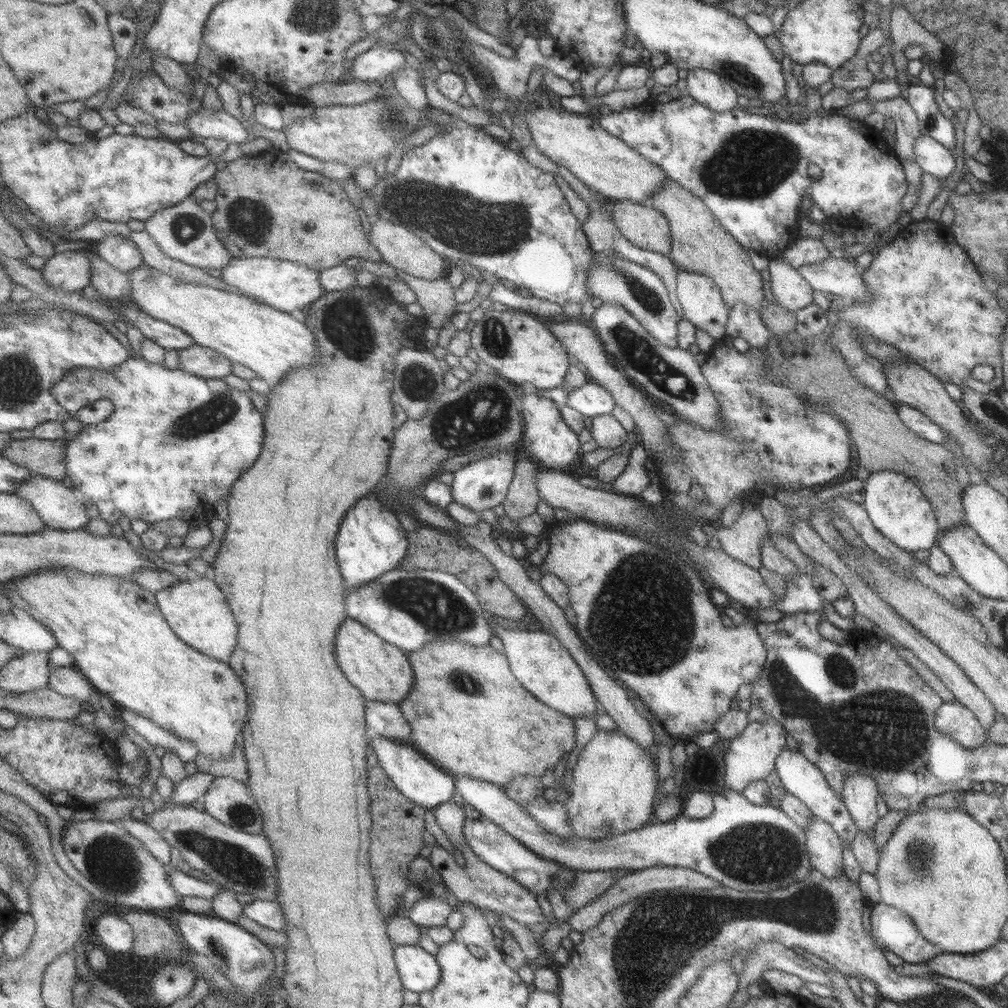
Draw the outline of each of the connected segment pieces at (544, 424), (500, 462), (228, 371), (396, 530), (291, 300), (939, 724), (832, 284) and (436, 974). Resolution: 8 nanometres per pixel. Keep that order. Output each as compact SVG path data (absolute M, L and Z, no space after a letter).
M524 386L524 408L526 408L526 438L519 450L526 452L528 457L538 461L546 469L569 469L580 452L578 433L568 425L562 410L556 401L546 398L545 395L535 393L532 388Z
M512 449L510 453L496 453L492 457L472 462L455 474L453 482L455 502L469 506L481 514L490 508L500 506L509 497L511 486L517 477L518 462L519 450L513 452Z
M194 345L182 349L180 353L180 368L204 378L225 379L235 374L236 363L230 360L225 354L213 348Z
M370 494L361 498L347 514L342 524L342 532L338 536L337 547L342 572L351 588L356 588L387 572L400 569L403 558L409 553L410 539L399 515L394 514L394 511L387 508L374 494Z
M235 257L222 270L223 280L243 295L253 296L267 305L293 314L307 310L328 292L322 286L321 272L322 270L312 270L309 266L296 262L270 257Z
M956 699L942 703L936 711L935 725L939 731L966 748L980 748L988 738L988 731L978 722L972 710Z
M833 254L818 264L803 264L798 272L813 290L841 296L846 304L865 300L871 288L865 285L863 270L839 254Z
M399 945L396 947L396 955L402 980L408 990L433 992L442 982L444 968L439 957L422 946Z

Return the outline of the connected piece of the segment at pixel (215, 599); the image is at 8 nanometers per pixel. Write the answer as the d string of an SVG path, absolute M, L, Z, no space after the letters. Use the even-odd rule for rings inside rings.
M195 576L190 581L182 581L157 593L157 600L173 629L196 650L224 662L229 662L237 652L241 623L225 590L216 579L214 581Z

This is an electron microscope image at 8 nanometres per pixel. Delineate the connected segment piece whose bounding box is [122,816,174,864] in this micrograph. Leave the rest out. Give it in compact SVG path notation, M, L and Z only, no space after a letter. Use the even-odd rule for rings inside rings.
M131 816L122 820L122 824L150 849L162 862L171 864L173 862L174 846L153 826L150 826L144 820L136 820Z

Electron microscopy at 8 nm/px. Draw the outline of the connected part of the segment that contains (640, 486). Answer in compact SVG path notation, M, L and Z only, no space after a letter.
M642 444L634 445L631 451L629 464L624 473L614 479L608 487L616 494L640 496L640 492L653 482L648 477L648 469L646 468L646 462L650 459L650 455Z

